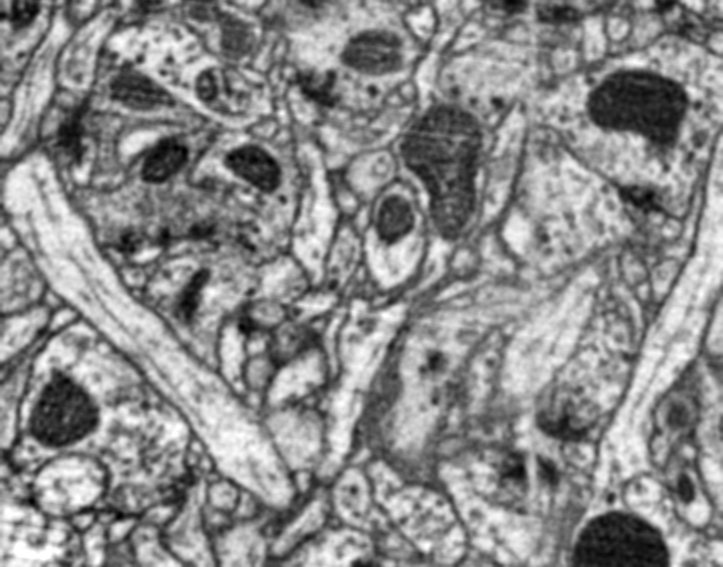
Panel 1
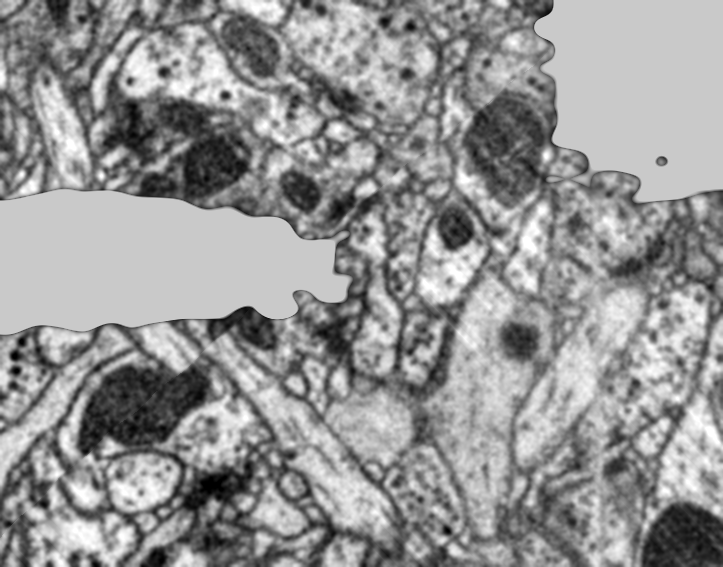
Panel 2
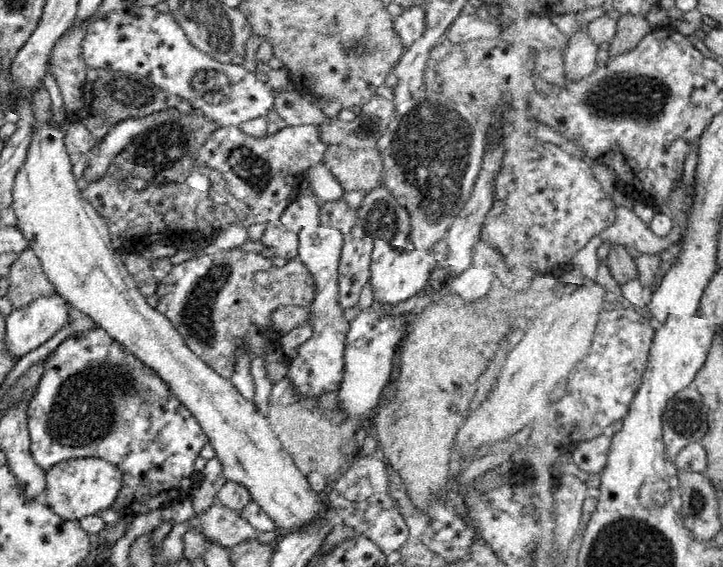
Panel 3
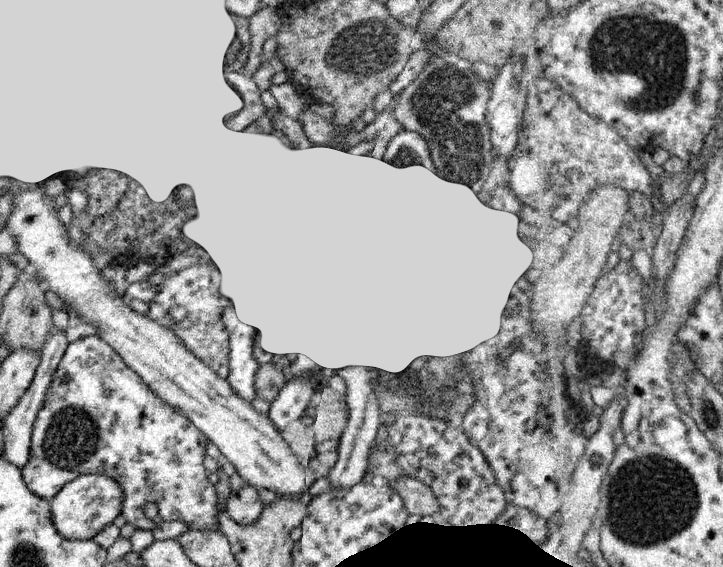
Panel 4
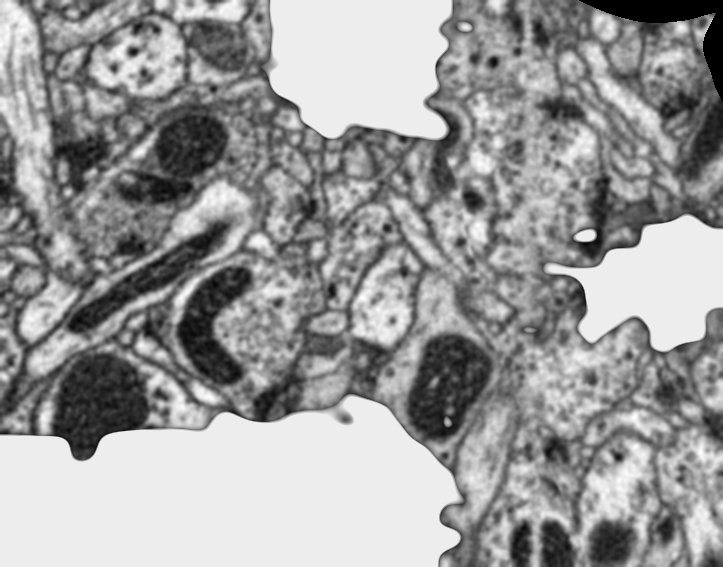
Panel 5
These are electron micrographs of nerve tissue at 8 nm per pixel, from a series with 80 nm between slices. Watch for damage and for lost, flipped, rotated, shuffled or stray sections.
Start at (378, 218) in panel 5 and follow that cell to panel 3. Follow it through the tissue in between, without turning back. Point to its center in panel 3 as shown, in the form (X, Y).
(337, 220)

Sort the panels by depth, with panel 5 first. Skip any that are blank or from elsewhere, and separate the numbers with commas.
5, 2, 3, 1, 4

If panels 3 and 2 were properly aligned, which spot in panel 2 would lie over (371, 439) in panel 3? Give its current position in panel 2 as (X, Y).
(427, 429)

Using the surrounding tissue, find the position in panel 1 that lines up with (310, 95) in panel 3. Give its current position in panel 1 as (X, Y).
(321, 99)

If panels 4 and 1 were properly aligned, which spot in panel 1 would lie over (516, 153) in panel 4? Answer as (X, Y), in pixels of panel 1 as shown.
(510, 203)

